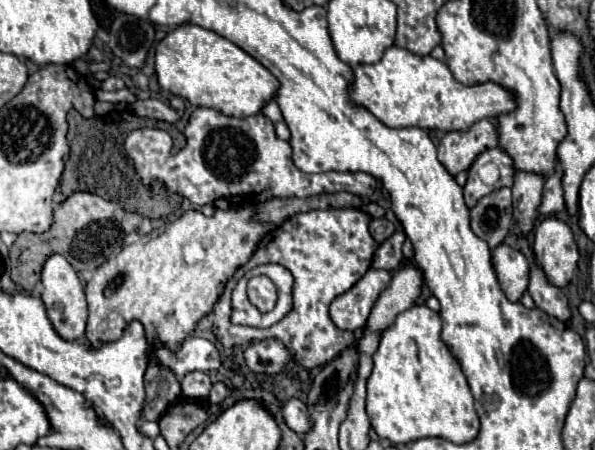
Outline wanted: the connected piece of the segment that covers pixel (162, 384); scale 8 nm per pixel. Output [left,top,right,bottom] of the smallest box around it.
[143,361,181,419]

